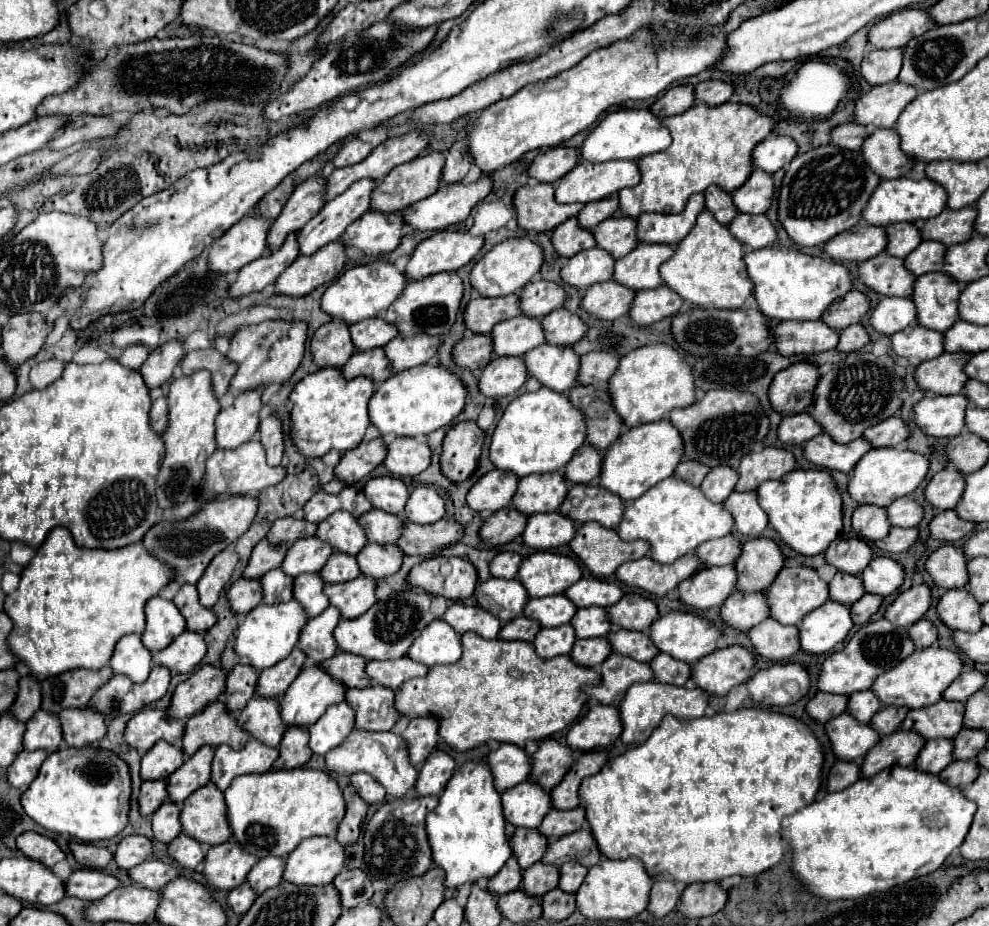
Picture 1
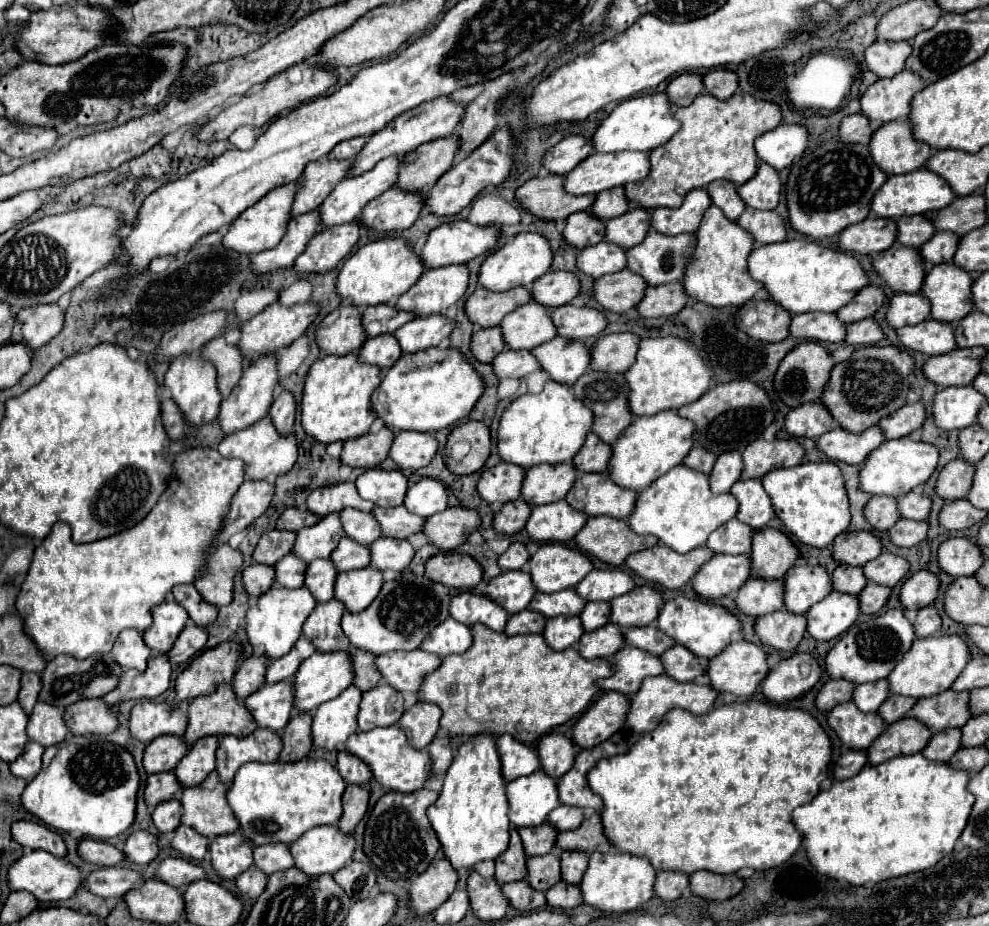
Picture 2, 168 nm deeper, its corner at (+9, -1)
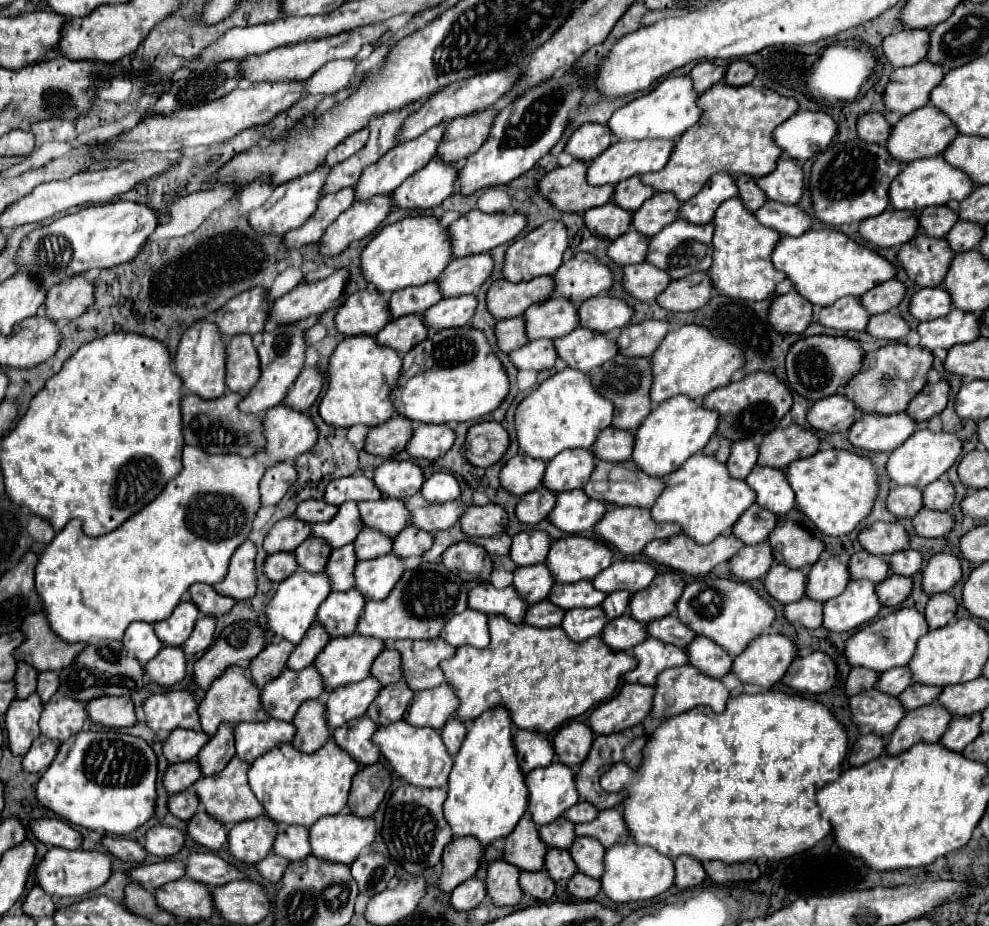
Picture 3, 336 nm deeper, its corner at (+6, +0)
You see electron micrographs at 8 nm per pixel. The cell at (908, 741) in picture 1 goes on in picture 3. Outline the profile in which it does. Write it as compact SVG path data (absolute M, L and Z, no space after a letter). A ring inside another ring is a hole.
M936 703L914 709L914 711L906 711L906 717L898 723L894 733L886 739L886 753L892 757L908 751L912 745L922 741L938 743L950 719L952 719L950 713Z

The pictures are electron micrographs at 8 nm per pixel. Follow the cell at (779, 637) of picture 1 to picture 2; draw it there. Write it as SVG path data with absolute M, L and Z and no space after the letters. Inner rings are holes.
M777 610L773 614L765 614L757 620L755 630L763 644L773 646L777 650L793 650L801 642L807 628L805 614L793 614L785 610Z

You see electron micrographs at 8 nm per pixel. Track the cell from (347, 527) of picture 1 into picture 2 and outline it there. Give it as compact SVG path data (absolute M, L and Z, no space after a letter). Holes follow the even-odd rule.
M345 508L341 510L341 522L345 534L361 544L371 544L373 540L381 538L381 528L377 528L371 512L357 512L355 508Z

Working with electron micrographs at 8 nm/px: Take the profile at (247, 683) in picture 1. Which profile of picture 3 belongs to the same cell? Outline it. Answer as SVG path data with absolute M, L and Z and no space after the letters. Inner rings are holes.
M278 641L278 643L270 643L266 645L252 661L250 661L250 677L254 681L256 687L264 687L266 683L270 683L272 679L276 679L276 675L282 673L288 655L292 653L294 645L288 641Z

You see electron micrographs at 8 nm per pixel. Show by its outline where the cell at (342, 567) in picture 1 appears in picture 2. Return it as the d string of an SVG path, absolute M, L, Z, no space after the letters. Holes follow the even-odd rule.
M343 538L337 546L337 550L331 554L331 560L335 562L339 572L347 572L347 570L357 570L357 568L365 568L369 566L369 546L357 544L351 538Z

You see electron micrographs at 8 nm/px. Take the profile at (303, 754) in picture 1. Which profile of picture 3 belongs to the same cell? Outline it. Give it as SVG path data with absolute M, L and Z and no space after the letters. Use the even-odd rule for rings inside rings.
M306 701L304 705L300 705L300 709L296 711L296 717L294 717L294 725L296 725L296 737L292 739L292 745L302 751L302 753L312 753L316 749L320 749L328 735L330 735L330 729L326 725L326 719L324 719L324 701ZM320 733L322 733L322 743L320 743Z

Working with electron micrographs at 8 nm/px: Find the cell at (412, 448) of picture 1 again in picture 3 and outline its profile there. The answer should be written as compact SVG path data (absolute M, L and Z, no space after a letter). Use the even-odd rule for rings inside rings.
M422 423L414 429L412 439L406 445L406 451L414 459L438 459L442 457L454 443L454 431L448 425L432 425Z

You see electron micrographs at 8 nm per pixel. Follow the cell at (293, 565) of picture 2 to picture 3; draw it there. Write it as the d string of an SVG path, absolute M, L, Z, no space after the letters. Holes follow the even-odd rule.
M308 537L296 551L294 551L294 557L296 557L296 563L302 571L306 573L322 573L324 571L324 555L326 555L326 561L328 561L328 555L330 555L330 547L318 539L318 537Z

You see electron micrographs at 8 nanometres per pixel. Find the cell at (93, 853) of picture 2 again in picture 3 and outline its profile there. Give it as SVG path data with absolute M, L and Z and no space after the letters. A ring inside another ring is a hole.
M106 835L102 839L102 847L122 859L122 861L128 861L128 863L142 863L144 857L146 857L146 851L142 849L142 845L138 845L136 841L130 841L126 837L114 837L114 835Z

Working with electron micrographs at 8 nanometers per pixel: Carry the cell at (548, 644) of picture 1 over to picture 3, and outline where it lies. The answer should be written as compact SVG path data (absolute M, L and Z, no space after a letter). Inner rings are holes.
M594 607L594 609L566 611L560 627L564 627L564 633L572 641L586 641L586 639L598 635L604 625L606 625L604 611L600 611L600 607Z

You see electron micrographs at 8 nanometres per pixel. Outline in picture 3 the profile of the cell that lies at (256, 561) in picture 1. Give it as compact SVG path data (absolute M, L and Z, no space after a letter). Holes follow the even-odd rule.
M286 517L278 521L270 533L264 539L264 551L268 555L282 553L282 551L294 551L302 541L310 537L310 525L296 519L296 517Z

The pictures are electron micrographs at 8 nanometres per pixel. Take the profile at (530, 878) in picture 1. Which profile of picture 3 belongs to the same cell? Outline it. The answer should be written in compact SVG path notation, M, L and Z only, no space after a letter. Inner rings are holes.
M548 849L544 857L544 869L548 871L552 881L570 879L576 873L576 865L572 863L572 857L564 849Z

